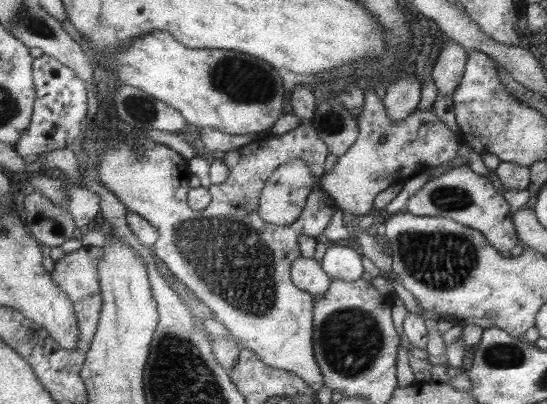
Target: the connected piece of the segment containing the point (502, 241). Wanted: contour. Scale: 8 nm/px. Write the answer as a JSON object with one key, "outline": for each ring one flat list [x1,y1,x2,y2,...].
{"outline":[[466,164,446,170,442,175,431,178,412,195,402,211,418,217,446,217,464,227,479,231,497,251,510,251,518,235,511,222,511,206,499,195,487,176,474,173]]}

